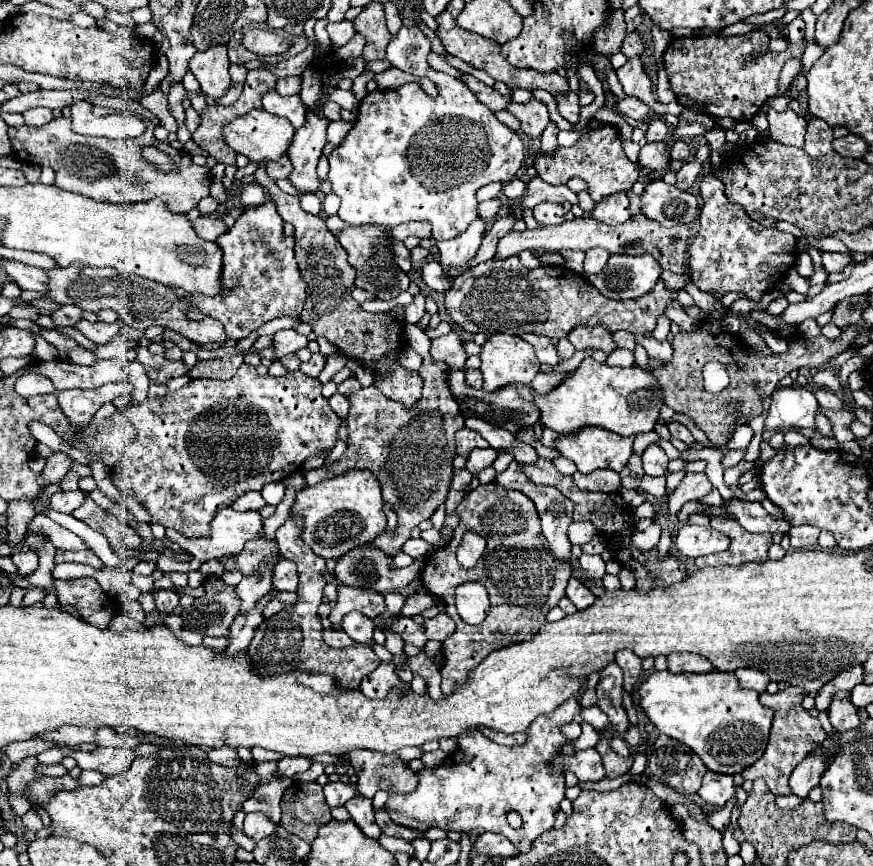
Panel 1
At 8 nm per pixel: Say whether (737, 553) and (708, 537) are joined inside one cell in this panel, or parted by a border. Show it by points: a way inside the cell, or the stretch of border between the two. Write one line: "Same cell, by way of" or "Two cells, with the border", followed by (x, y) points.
Two cells, with the border (696, 559), (710, 554), (725, 552), (730, 547), (730, 538), (723, 532), (714, 530), (710, 526)

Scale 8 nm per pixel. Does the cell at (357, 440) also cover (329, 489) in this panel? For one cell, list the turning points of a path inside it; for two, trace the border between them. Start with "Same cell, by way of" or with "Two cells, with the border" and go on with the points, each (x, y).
Two cells, with the border (308, 486), (315, 486), (324, 480), (332, 478), (332, 476), (339, 476), (344, 472), (354, 471), (355, 469), (373, 472), (378, 477), (379, 483)

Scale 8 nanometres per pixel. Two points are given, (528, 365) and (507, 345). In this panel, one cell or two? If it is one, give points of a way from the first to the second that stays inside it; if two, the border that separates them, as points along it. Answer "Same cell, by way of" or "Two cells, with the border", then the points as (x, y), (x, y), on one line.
Same cell, by way of (516, 358)

